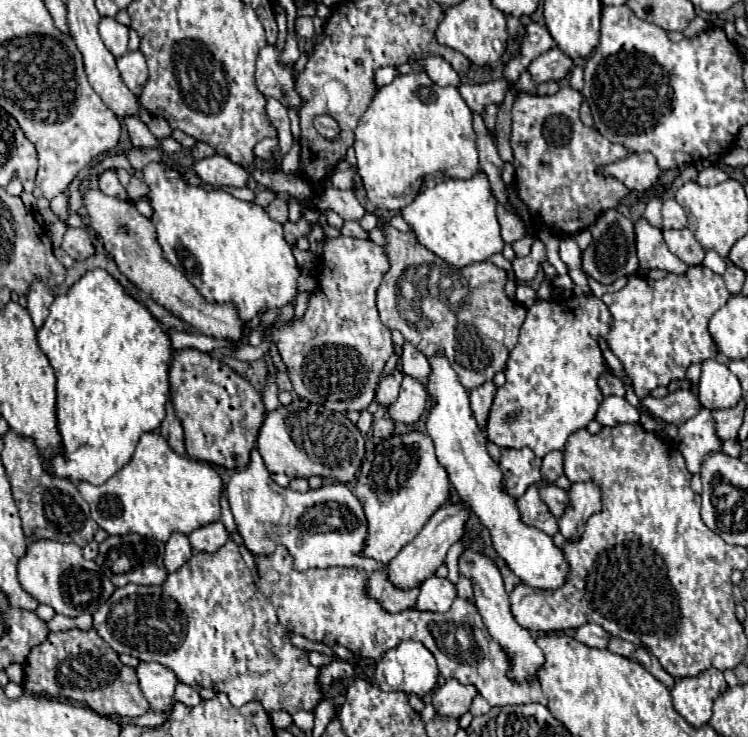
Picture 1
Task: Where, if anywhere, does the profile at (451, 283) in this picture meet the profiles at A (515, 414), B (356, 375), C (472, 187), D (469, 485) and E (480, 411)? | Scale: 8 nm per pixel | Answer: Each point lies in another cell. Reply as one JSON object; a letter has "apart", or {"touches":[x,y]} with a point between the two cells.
{"A":{"touches":[517,340]},"B":{"touches":[377,288]},"C":{"touches":[441,257]},"D":{"touches":[451,367]},"E":{"touches":[480,385]}}

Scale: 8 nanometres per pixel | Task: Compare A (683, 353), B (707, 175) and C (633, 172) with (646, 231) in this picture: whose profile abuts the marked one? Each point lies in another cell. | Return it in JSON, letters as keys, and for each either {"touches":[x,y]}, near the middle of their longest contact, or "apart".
{"A":{"touches":[676,273]},"B":"apart","C":"apart"}

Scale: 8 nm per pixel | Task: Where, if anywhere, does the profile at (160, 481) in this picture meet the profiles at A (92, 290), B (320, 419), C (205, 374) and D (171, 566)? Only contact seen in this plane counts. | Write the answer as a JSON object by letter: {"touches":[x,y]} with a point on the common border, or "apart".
{"A":{"touches":[122,467]},"B":"apart","C":{"touches":[203,461]},"D":{"touches":[179,533]}}

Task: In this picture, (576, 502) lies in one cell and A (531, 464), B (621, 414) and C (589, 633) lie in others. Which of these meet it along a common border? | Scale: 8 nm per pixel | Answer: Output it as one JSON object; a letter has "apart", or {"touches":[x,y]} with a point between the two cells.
{"A":"apart","B":"apart","C":"apart"}

